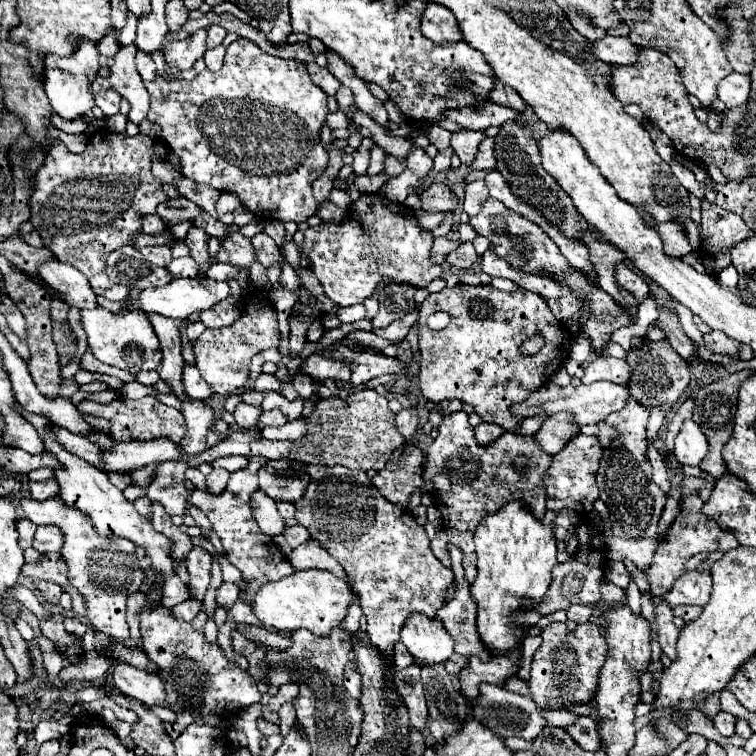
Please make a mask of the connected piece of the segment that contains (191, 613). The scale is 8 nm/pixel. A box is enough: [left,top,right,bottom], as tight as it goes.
[172,598,202,622]

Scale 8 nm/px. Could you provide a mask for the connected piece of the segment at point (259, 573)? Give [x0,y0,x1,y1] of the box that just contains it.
[190,456,294,604]

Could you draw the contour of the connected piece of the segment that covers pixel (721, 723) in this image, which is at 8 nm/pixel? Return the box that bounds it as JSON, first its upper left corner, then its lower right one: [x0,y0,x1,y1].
[712,712,736,736]

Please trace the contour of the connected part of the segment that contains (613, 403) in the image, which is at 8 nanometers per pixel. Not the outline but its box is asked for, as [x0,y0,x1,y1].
[512,382,630,426]

